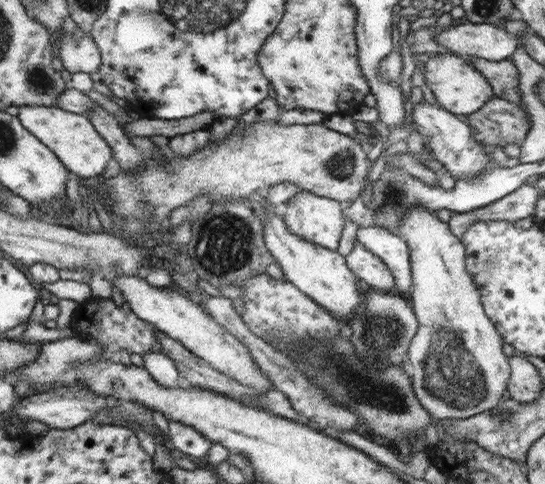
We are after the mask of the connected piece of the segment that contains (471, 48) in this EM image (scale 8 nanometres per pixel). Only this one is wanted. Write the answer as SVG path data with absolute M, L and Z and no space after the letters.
M461 24L437 32L439 45L459 57L484 58L489 61L510 59L518 46L518 38L504 28L491 24Z

